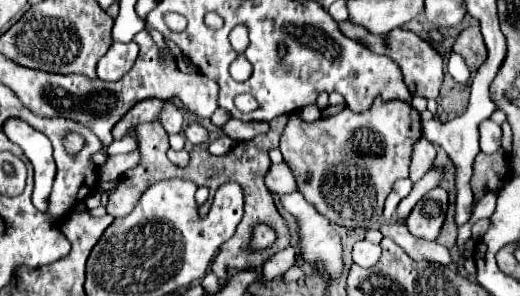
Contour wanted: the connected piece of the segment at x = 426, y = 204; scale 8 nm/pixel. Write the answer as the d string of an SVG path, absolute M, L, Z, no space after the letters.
M443 188L429 190L405 218L405 226L417 238L437 240L447 216L449 194Z

